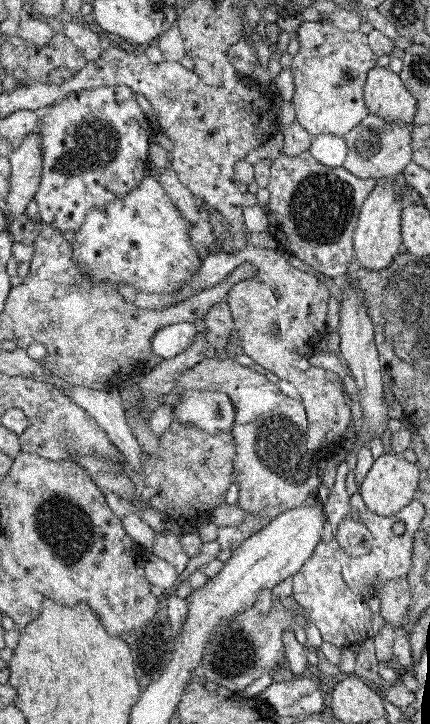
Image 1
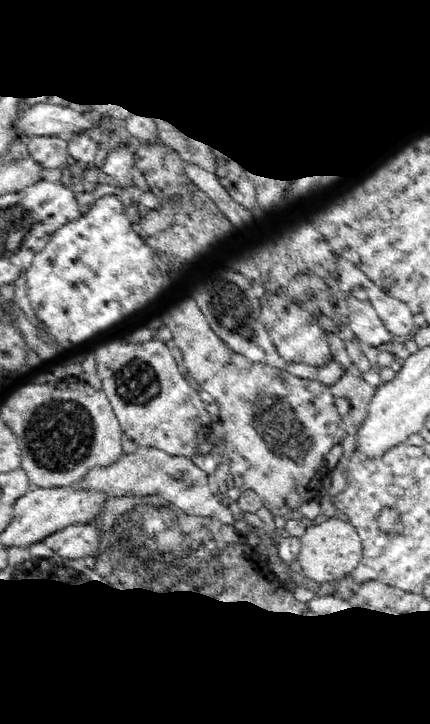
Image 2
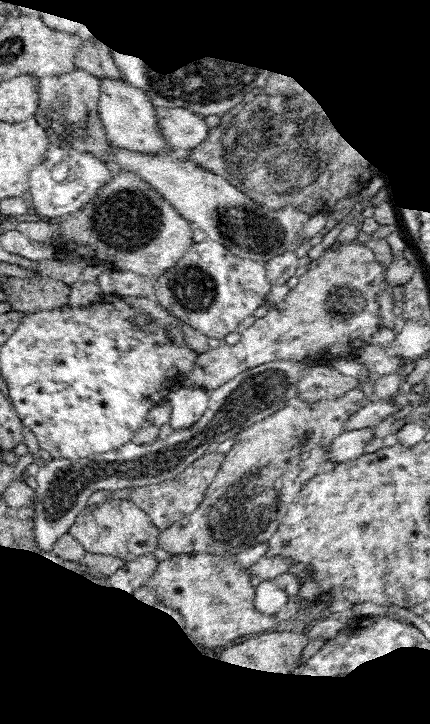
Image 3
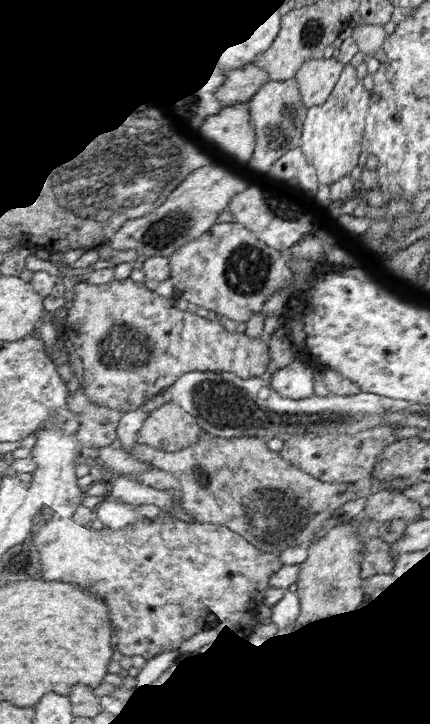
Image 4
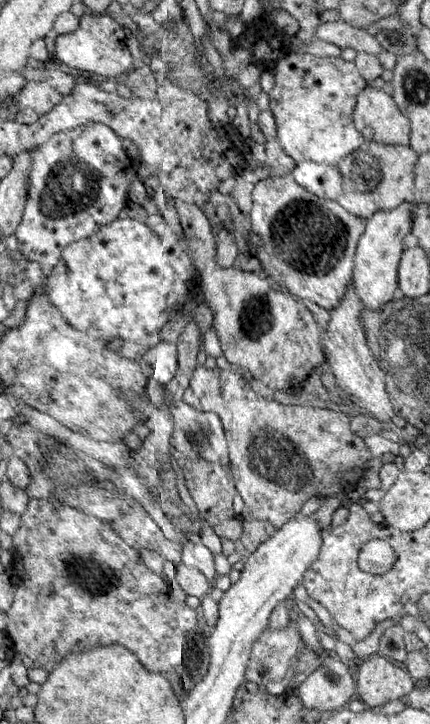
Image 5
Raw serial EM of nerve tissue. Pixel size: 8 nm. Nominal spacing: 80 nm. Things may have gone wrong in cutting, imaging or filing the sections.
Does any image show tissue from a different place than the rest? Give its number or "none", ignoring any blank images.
none

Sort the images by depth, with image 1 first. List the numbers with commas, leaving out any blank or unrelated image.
1, 5, 2, 4, 3

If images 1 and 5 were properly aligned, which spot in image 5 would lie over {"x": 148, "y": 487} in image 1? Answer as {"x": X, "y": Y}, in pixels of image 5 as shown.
{"x": 171, "y": 513}

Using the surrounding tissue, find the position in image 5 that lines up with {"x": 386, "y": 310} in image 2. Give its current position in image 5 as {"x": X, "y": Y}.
{"x": 188, "y": 569}

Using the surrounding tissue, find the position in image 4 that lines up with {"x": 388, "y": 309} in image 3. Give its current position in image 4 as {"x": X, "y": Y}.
{"x": 76, "y": 378}

